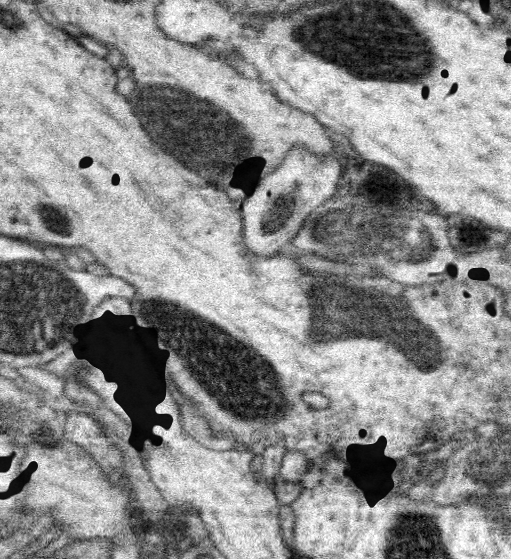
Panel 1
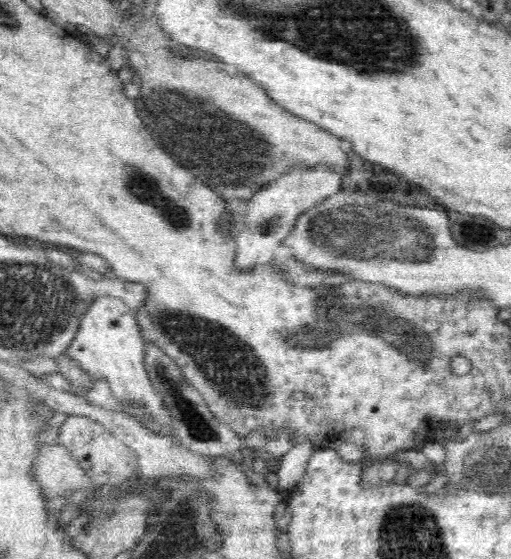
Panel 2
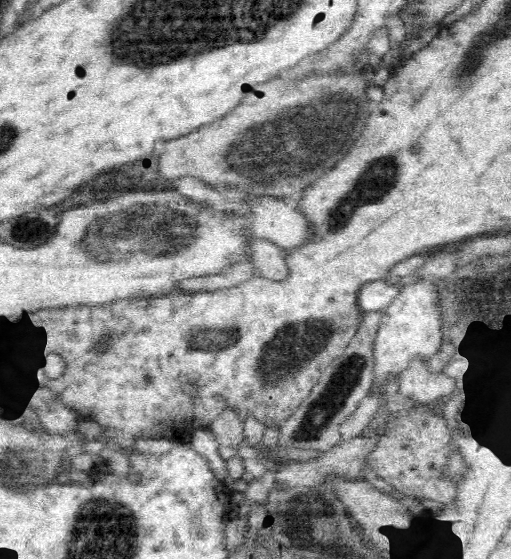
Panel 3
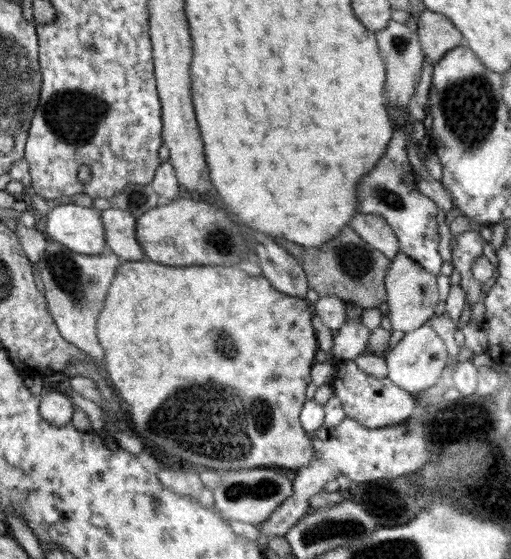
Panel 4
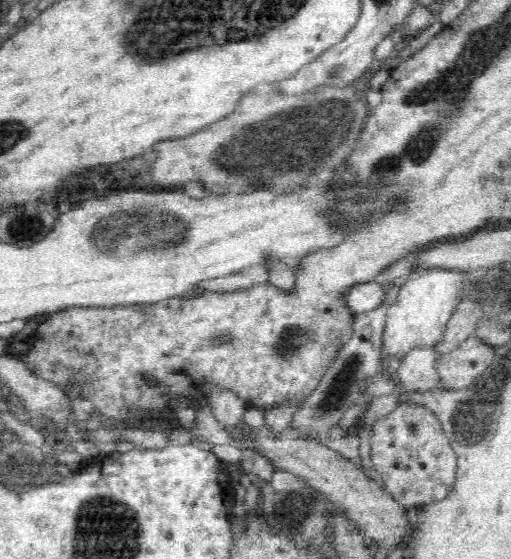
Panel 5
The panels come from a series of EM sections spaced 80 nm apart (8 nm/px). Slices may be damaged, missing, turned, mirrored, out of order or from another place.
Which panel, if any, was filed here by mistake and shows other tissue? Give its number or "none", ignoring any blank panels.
4

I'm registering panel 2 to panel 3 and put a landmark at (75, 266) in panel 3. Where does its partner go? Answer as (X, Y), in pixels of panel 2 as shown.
(435, 266)

